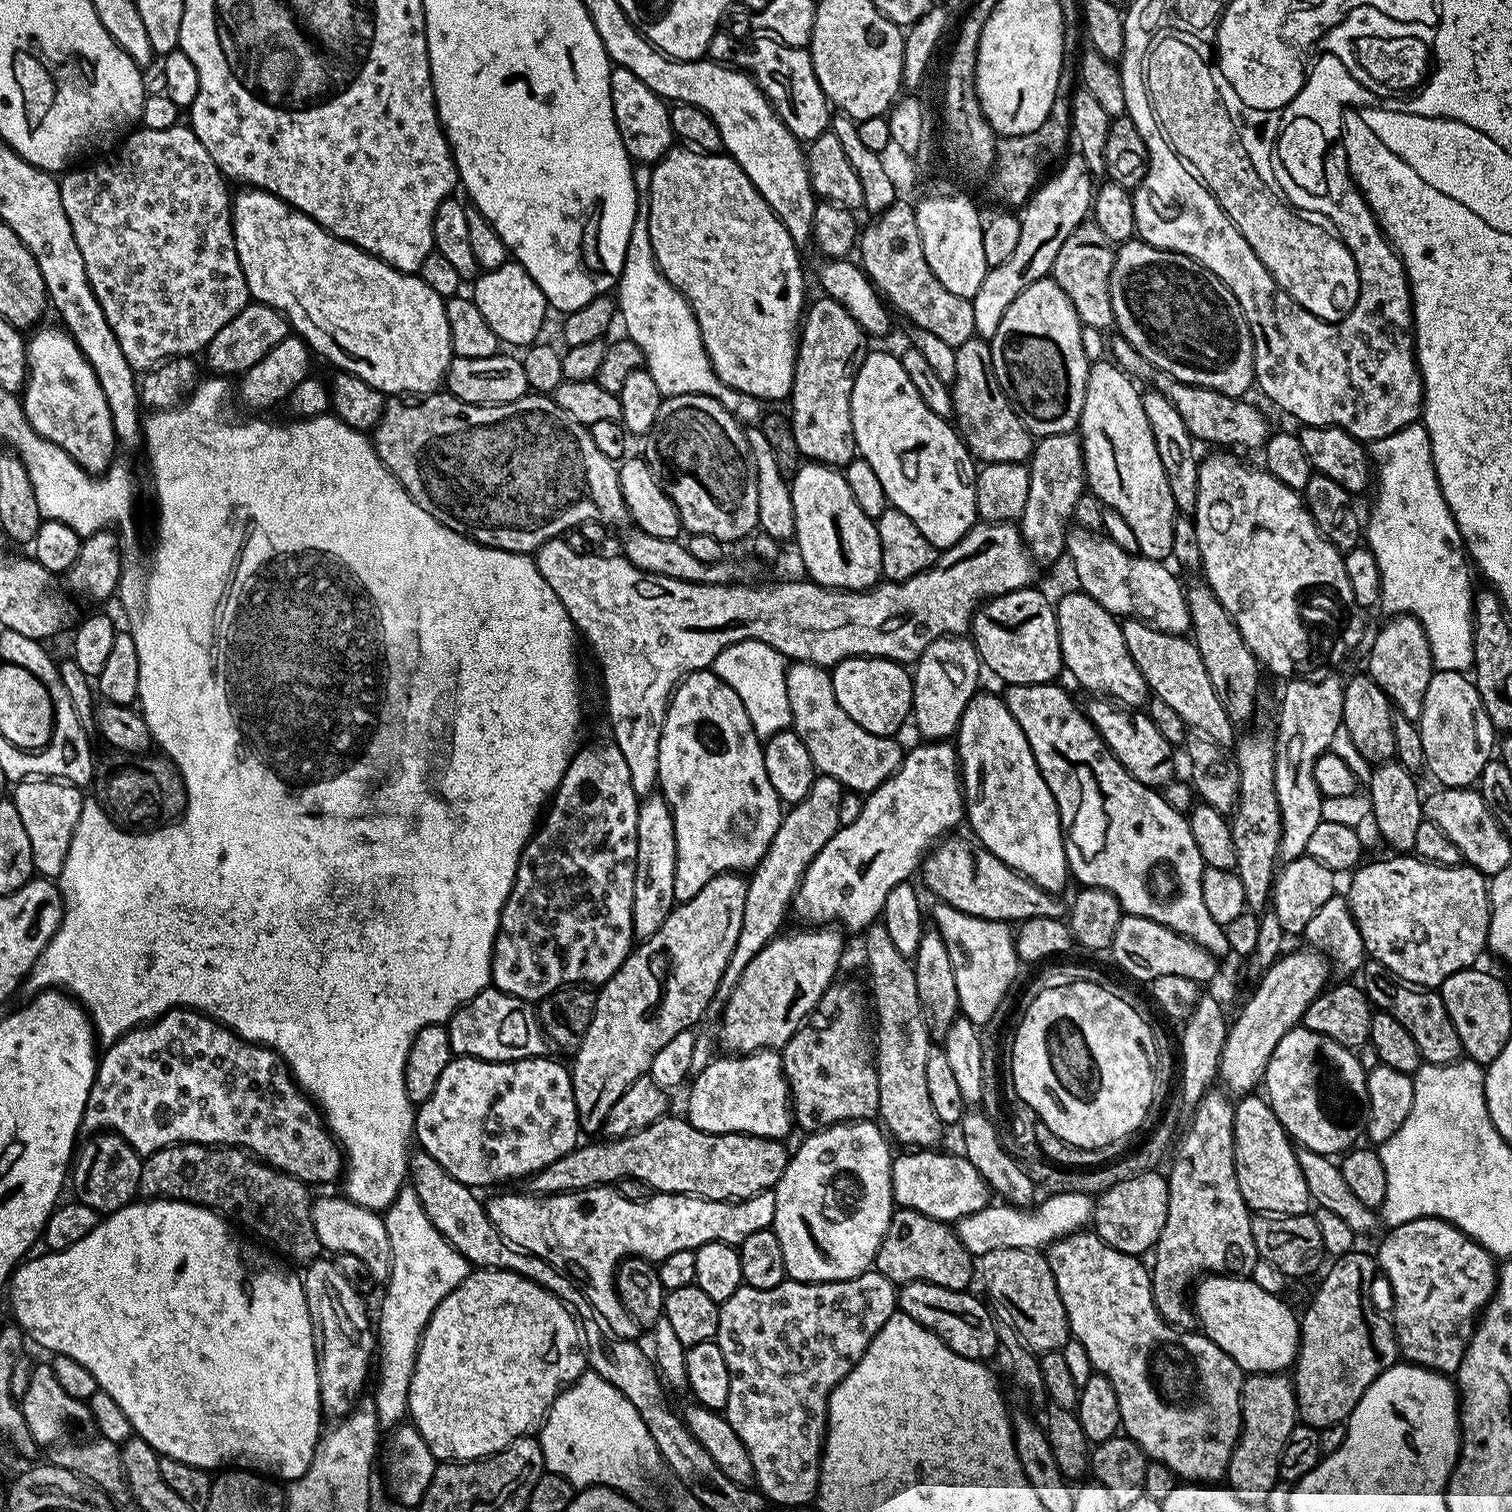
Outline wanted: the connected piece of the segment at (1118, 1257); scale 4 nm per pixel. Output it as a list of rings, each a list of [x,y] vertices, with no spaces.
[[[1081,1230],[1072,1232],[1068,1236],[1063,1236],[1061,1240],[1055,1240],[1053,1244],[1047,1245],[1046,1255],[1048,1258],[1048,1270],[1051,1283],[1058,1290],[1062,1298],[1062,1306],[1066,1310],[1068,1319],[1068,1331],[1071,1339],[1082,1342],[1086,1346],[1086,1354],[1090,1358],[1093,1369],[1099,1375],[1105,1376],[1114,1386],[1114,1394],[1118,1394],[1118,1410],[1120,1411],[1120,1423],[1123,1435],[1132,1439],[1138,1447],[1143,1450],[1144,1455],[1149,1460],[1157,1460],[1170,1470],[1174,1470],[1177,1478],[1184,1482],[1216,1482],[1227,1473],[1228,1463],[1232,1457],[1232,1451],[1236,1445],[1236,1440],[1240,1436],[1240,1389],[1246,1379],[1245,1373],[1240,1371],[1240,1367],[1214,1342],[1210,1342],[1208,1337],[1196,1330],[1185,1330],[1173,1328],[1166,1323],[1158,1314],[1158,1310],[1152,1301],[1152,1278],[1149,1269],[1144,1268],[1144,1260],[1138,1256],[1131,1256],[1125,1252],[1114,1250],[1102,1238],[1092,1230]]]

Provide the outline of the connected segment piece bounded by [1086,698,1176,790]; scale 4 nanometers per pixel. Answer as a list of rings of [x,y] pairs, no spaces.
[[[1092,698],[1086,704],[1088,721],[1098,730],[1098,734],[1106,742],[1106,746],[1118,758],[1118,762],[1138,782],[1147,788],[1163,789],[1173,779],[1176,764],[1172,761],[1174,746],[1162,738],[1162,734],[1150,722],[1147,711],[1133,710],[1117,706],[1107,698]]]

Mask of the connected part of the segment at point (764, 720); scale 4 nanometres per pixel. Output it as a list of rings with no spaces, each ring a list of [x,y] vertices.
[[[757,640],[734,642],[726,646],[726,650],[718,654],[718,658],[714,658],[710,670],[722,682],[726,682],[726,686],[730,686],[730,690],[734,690],[738,698],[742,698],[742,706],[746,706],[746,714],[757,736],[767,738],[792,728],[790,694],[786,692],[789,665],[782,653],[766,646],[766,642]]]

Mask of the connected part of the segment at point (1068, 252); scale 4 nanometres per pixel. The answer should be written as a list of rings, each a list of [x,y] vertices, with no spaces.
[[[1085,222],[1062,242],[1062,250],[1058,250],[1058,258],[1054,258],[1054,266],[1050,273],[1051,279],[1070,298],[1080,323],[1086,327],[1096,327],[1101,330],[1111,329],[1114,321],[1110,306],[1110,270],[1116,253],[1112,241],[1106,238],[1095,222]]]

